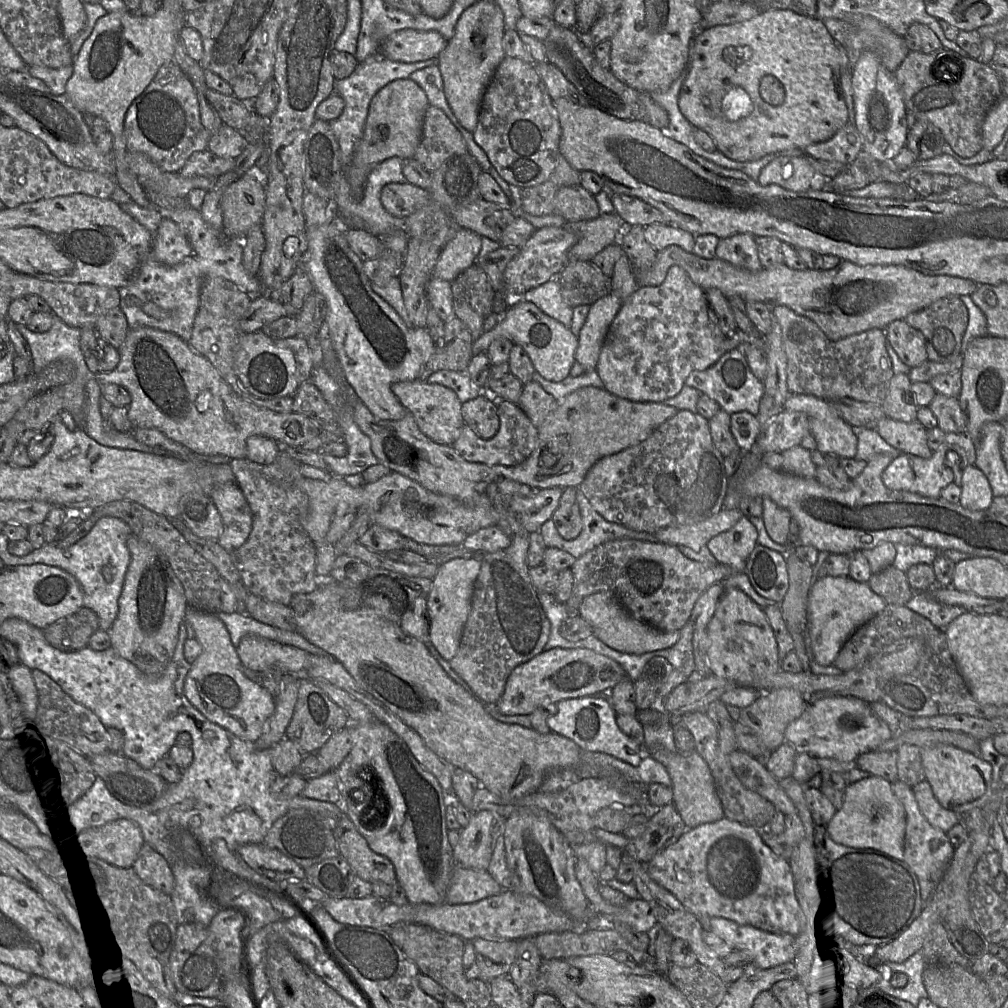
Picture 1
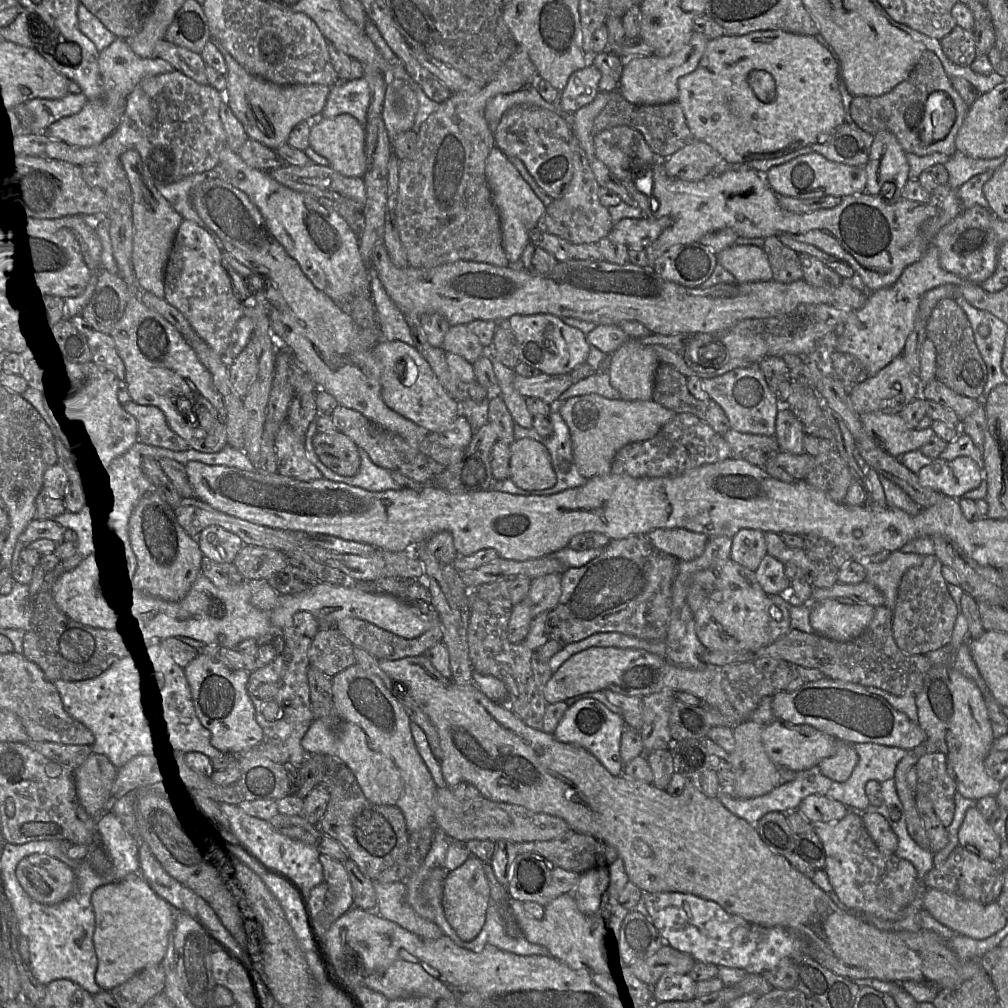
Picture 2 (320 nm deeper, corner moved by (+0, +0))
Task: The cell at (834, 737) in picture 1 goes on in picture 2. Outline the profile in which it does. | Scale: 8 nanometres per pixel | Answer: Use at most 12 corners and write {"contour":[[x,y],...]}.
{"contour":[[772,720],[764,750],[795,772],[817,766],[836,740],[807,724]]}

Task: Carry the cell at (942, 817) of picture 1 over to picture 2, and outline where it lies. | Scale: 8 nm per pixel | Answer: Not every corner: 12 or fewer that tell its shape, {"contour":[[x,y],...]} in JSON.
{"contour":[[975,807],[966,811],[959,846],[989,862],[1000,838]]}

